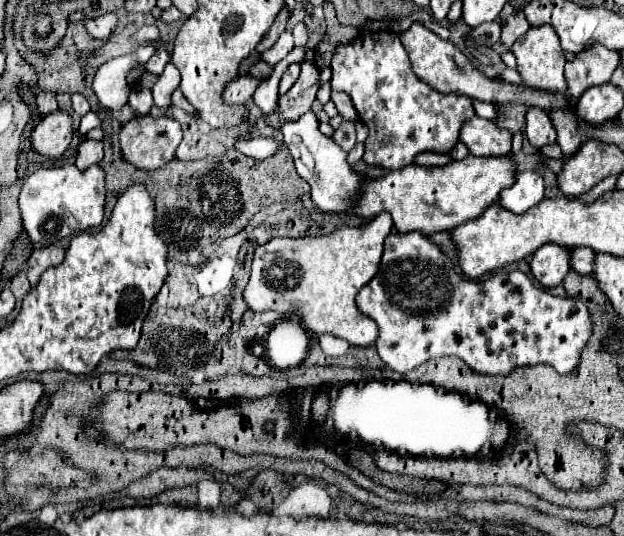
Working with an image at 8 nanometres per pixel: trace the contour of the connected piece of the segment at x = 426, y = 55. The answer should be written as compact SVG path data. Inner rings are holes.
M413 23L411 29L407 29L405 33L401 33L401 41L409 53L409 59L413 63L413 71L417 73L417 77L425 83L429 83L435 91L439 93L459 93L459 95L467 95L471 99L481 99L481 101L489 101L489 103L523 103L523 105L533 105L533 107L541 107L547 109L547 113L553 107L565 107L563 97L551 95L551 93L541 93L541 91L533 91L529 87L523 85L511 85L507 81L501 79L489 79L485 77L477 67L473 67L473 63L469 61L467 55L463 55L453 43L443 41L441 37L437 37L433 31L429 31L423 23Z

